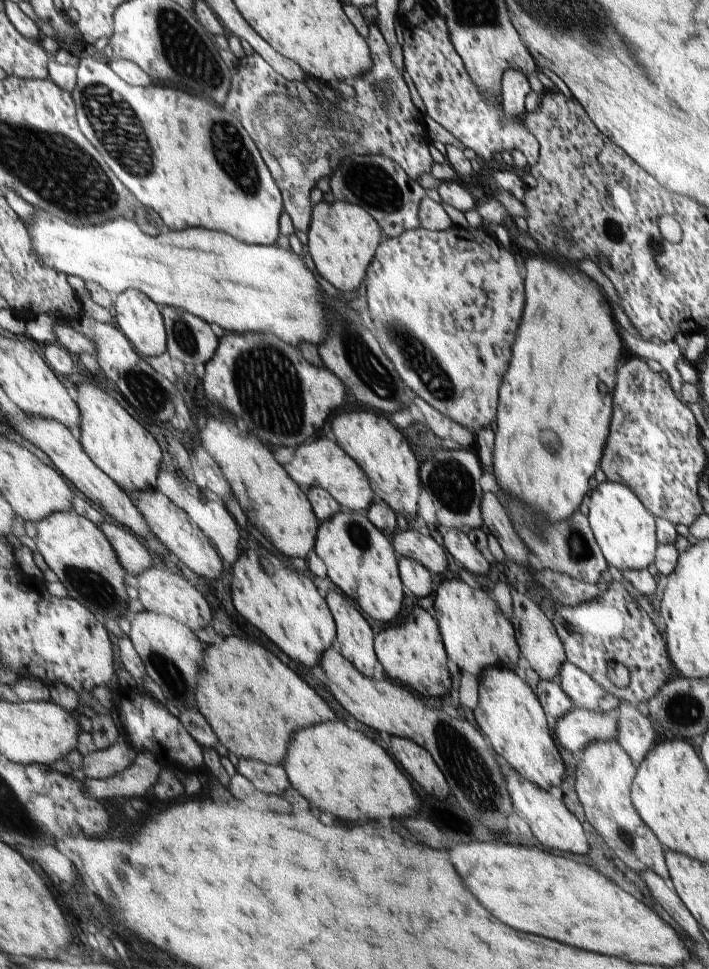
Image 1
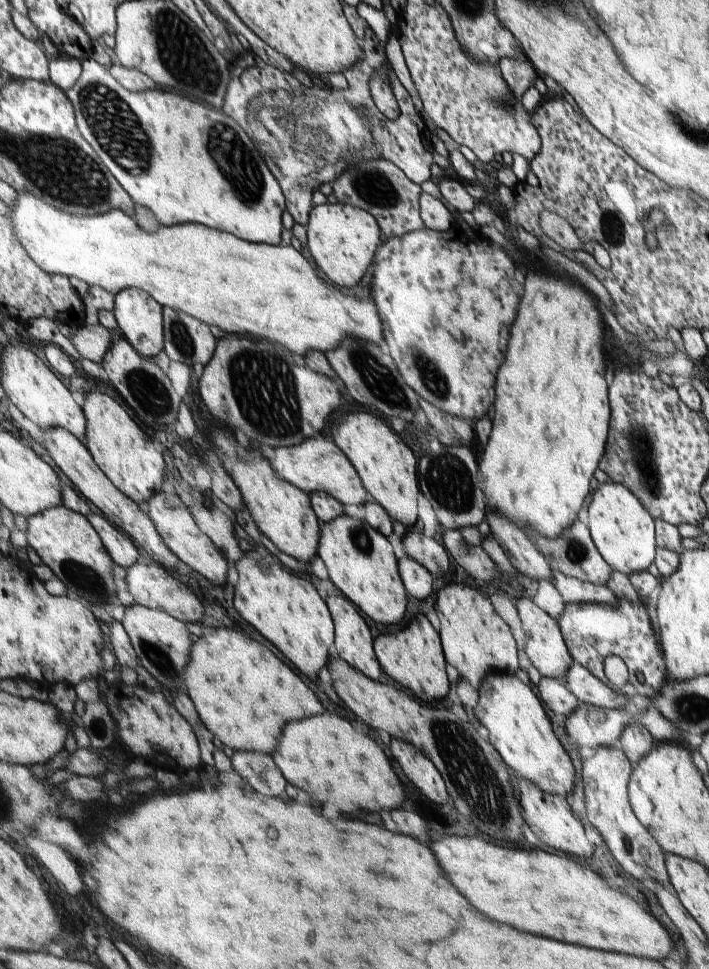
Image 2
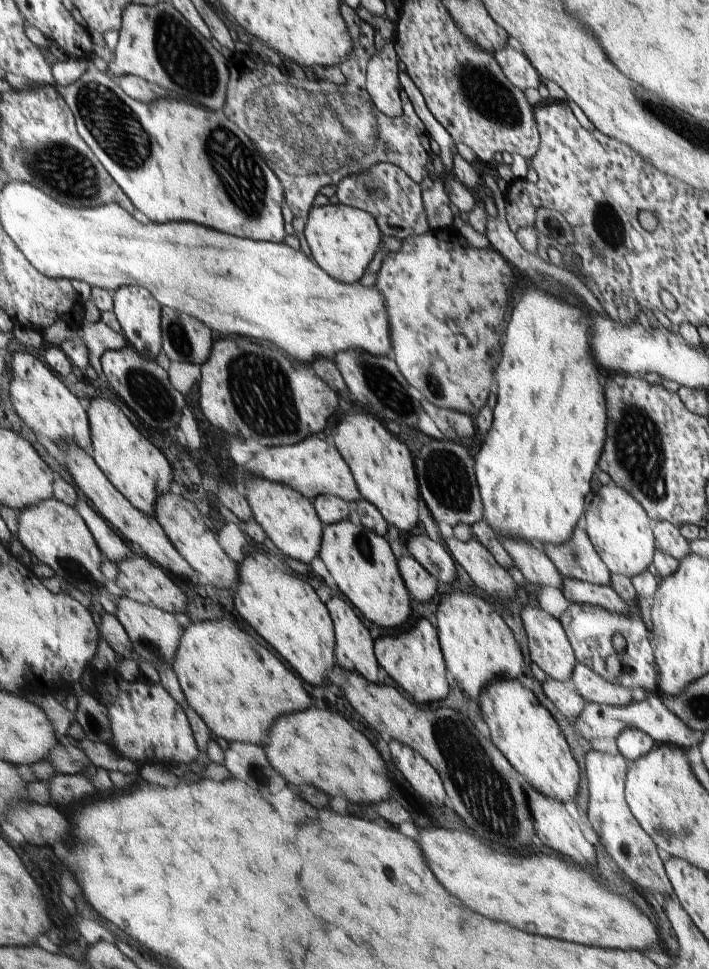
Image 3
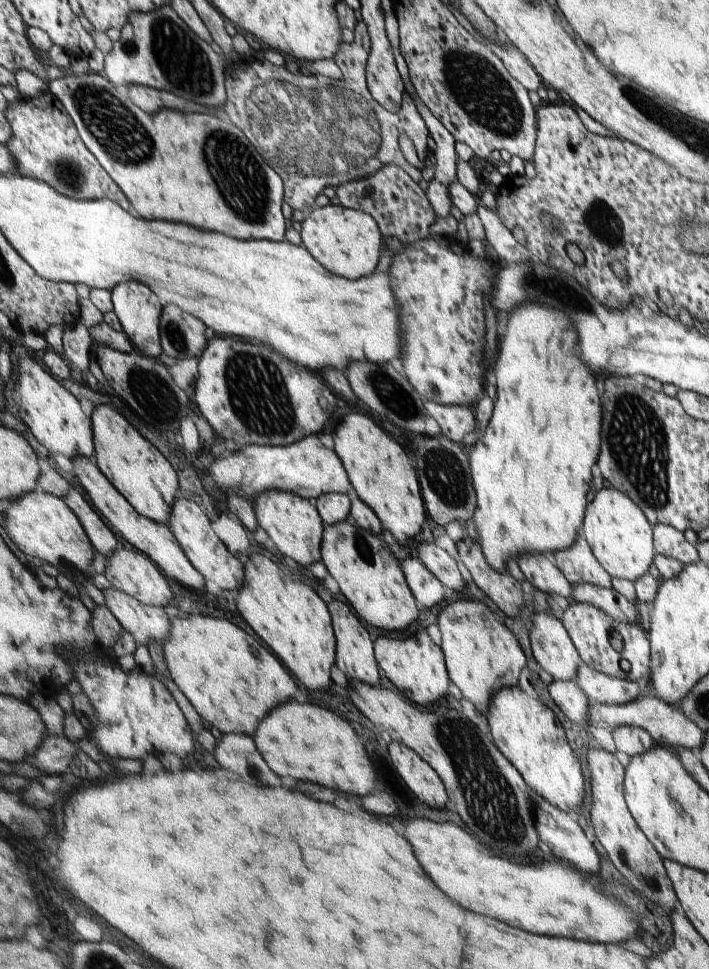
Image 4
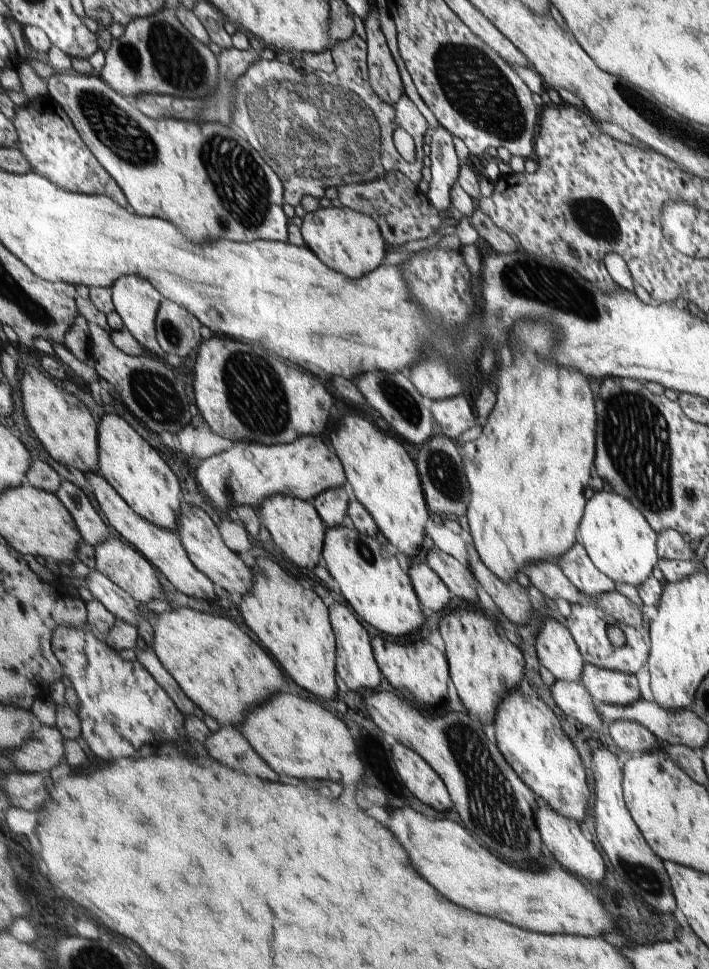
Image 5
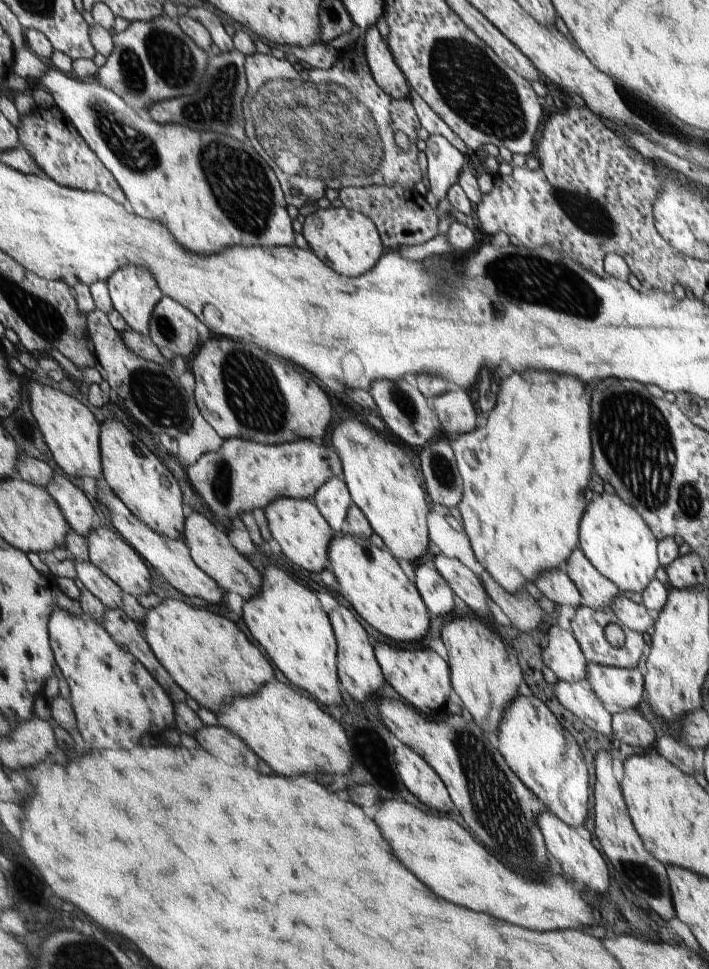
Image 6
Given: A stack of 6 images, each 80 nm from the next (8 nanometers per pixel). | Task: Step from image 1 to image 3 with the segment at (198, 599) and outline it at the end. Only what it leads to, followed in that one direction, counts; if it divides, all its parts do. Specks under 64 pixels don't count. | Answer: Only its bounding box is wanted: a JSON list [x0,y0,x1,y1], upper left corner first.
[116,555,188,614]

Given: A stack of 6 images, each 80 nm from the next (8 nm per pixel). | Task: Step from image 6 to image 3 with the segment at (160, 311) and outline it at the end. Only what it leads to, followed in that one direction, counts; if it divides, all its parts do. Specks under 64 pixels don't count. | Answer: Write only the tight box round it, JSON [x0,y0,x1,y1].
[161,307,213,365]

